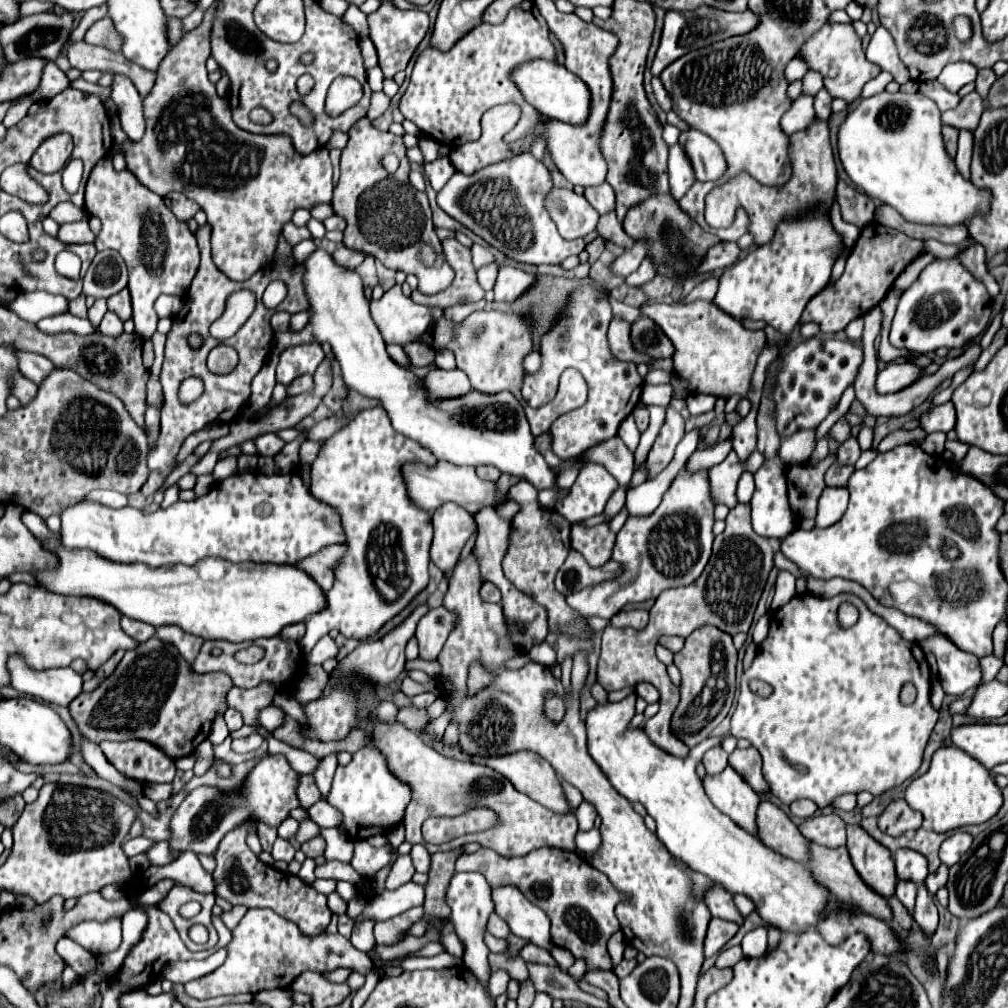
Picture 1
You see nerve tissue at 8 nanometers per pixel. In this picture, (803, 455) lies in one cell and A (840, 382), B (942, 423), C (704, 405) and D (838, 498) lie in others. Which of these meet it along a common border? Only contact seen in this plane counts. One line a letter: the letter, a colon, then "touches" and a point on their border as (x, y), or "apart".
A: touches (797, 431)
B: apart
C: apart
D: apart

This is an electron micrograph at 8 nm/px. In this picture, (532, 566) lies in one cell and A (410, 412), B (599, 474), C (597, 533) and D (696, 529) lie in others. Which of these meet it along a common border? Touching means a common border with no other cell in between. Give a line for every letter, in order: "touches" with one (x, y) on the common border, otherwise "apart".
A: touches (530, 483)
B: touches (562, 516)
C: touches (569, 536)
D: touches (574, 609)

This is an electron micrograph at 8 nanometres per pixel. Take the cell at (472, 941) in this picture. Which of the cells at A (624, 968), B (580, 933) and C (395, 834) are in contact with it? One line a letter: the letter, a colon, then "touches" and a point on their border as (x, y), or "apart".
A: apart
B: touches (479, 872)
C: apart

